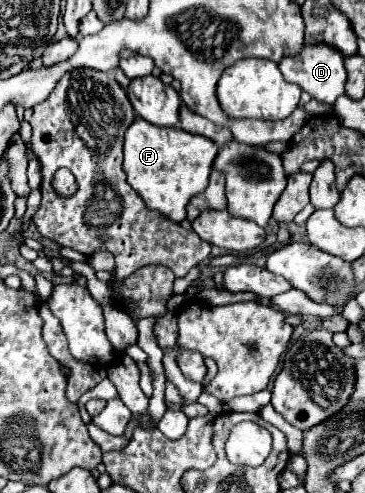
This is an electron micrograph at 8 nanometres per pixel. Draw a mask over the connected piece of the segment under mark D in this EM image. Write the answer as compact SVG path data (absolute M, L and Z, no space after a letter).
M312 43L312 45L304 45L304 49L298 55L284 57L278 67L286 81L300 85L306 93L310 93L312 99L332 105L344 93L346 69L342 61L344 55L336 47L330 47L328 43Z

